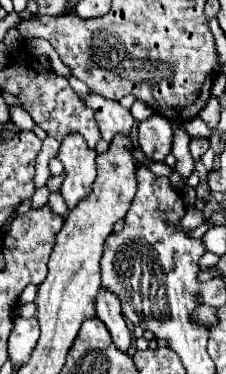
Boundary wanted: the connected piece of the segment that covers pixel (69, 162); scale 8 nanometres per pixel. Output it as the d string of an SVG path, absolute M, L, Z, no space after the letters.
M73 135L61 141L59 161L65 167L65 181L61 193L67 203L67 209L75 209L91 193L97 173L95 157L97 153L87 149L83 137Z

